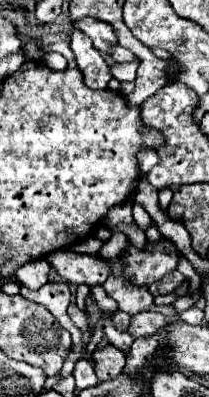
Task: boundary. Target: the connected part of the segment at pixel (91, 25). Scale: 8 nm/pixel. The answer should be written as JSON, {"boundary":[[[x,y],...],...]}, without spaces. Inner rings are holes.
{"boundary":[[[81,18],[81,20],[73,20],[73,26],[77,30],[81,30],[83,34],[87,34],[93,42],[93,46],[101,52],[101,54],[109,54],[111,46],[117,44],[115,38],[115,30],[111,24],[95,20],[95,18]]]}

